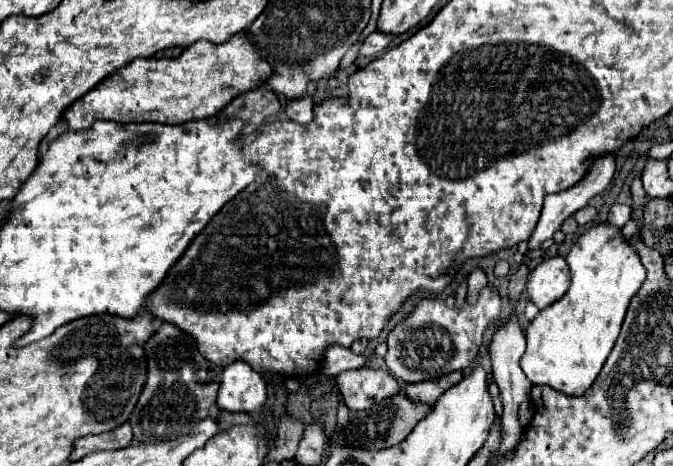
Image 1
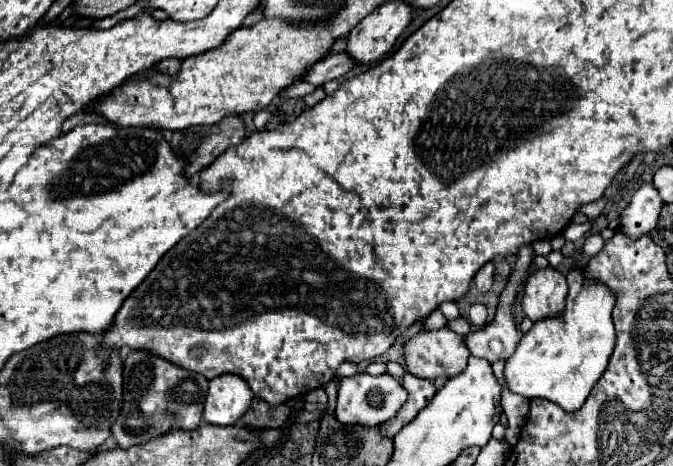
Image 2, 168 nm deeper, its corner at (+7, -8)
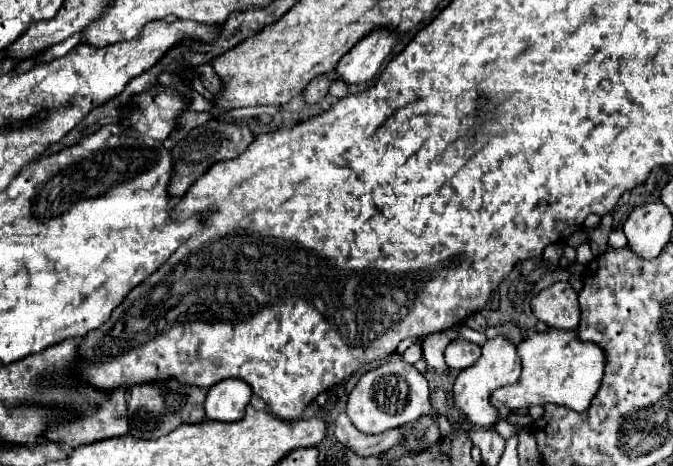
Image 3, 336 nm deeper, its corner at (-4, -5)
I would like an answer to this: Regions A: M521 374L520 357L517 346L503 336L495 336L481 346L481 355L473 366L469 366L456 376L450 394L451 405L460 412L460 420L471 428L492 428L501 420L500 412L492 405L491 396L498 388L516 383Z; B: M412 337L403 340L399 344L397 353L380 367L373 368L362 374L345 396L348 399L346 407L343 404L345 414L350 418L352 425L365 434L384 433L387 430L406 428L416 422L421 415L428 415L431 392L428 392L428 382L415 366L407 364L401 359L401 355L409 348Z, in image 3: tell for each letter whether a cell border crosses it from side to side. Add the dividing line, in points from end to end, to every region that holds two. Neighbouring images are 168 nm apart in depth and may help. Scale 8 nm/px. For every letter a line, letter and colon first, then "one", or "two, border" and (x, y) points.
A: one
B: one

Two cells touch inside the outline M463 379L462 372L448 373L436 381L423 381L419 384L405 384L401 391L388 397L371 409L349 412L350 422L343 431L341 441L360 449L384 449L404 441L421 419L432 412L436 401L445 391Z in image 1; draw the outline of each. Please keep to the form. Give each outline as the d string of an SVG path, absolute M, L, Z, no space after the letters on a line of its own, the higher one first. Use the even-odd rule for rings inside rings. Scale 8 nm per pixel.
M462 372L448 373L447 376L440 377L436 381L423 381L419 384L405 384L402 390L415 401L423 401L434 406L436 401L440 399L445 391L448 391L457 382L463 379Z
M401 389L371 409L349 412L350 422L343 431L341 441L360 449L384 449L404 441L421 419L432 412L432 405L415 401Z

